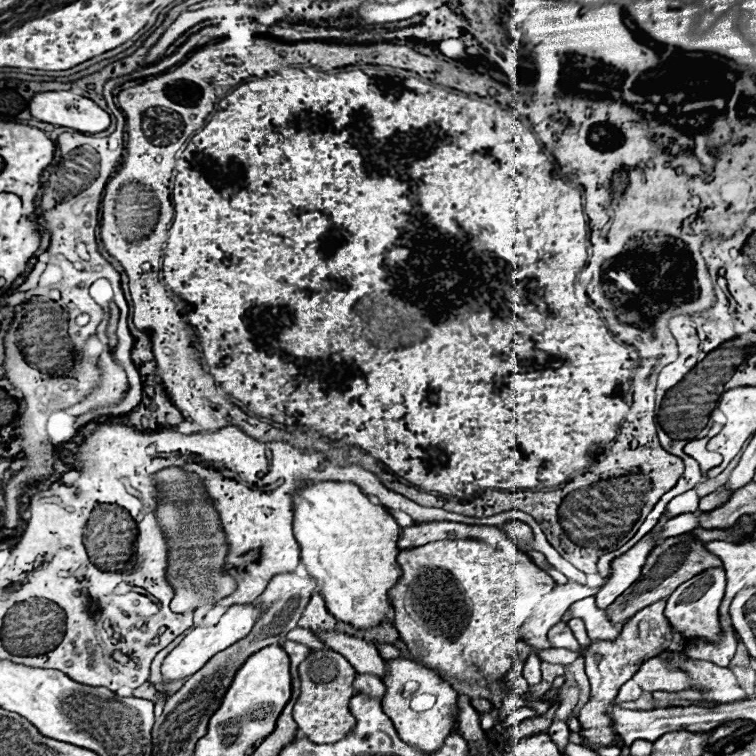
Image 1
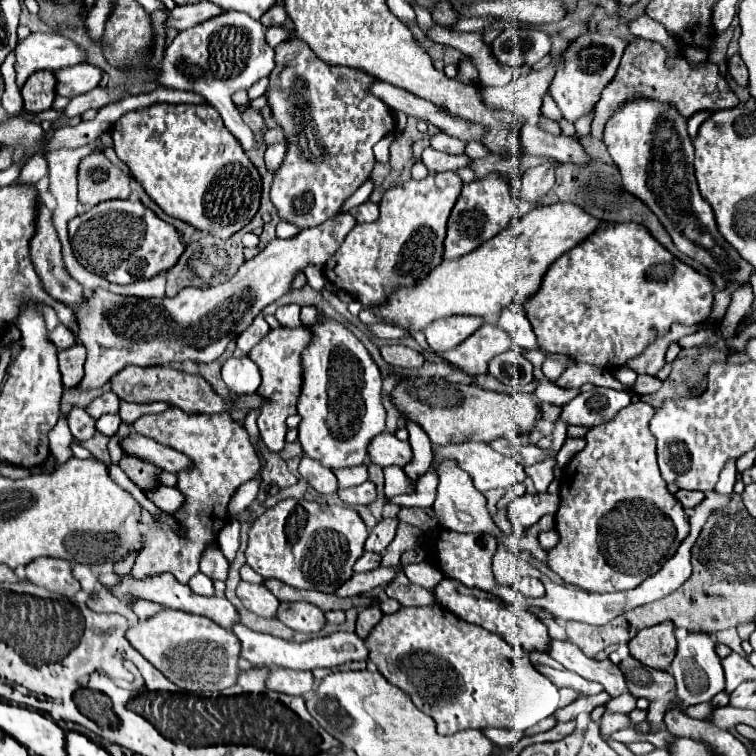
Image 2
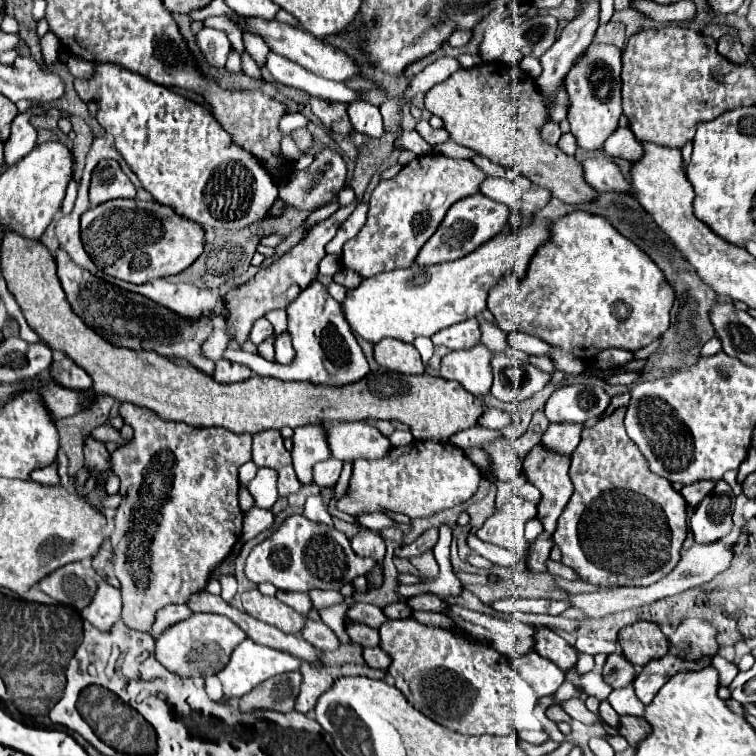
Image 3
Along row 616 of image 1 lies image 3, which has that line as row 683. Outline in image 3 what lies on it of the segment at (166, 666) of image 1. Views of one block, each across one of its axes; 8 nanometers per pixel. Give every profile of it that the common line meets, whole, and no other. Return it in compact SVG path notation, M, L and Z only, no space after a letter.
M246 638L230 656L230 662L224 666L224 670L220 670L216 676L218 680L222 682L222 688L224 688L224 696L226 698L242 698L244 694L248 694L254 686L258 686L260 682L264 682L266 678L270 676L276 676L276 674L284 674L284 672L292 672L292 670L298 670L300 668L300 660L286 654L286 652L280 652L280 650L274 650L274 648L268 648L268 646L260 646L256 642L252 642L250 638Z

